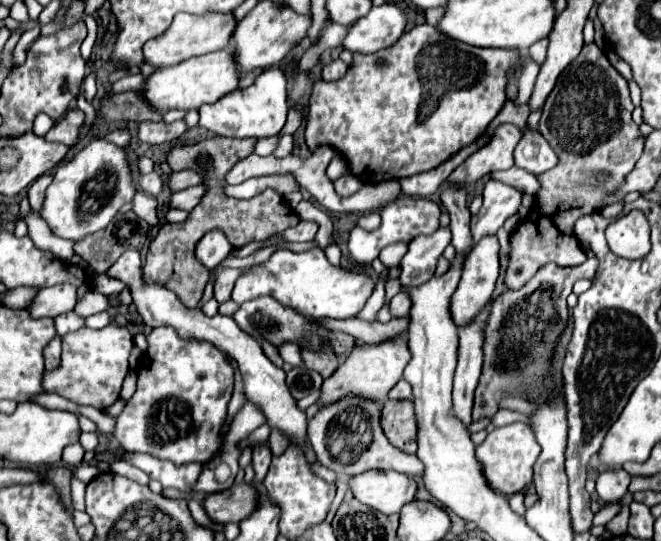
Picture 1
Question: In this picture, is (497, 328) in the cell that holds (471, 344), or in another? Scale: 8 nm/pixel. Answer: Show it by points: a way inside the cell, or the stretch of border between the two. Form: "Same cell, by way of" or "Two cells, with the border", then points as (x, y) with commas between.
Two cells, with the border (473, 421), (472, 411), (475, 390), (483, 369), (485, 324), (487, 324), (491, 313), (491, 302)

